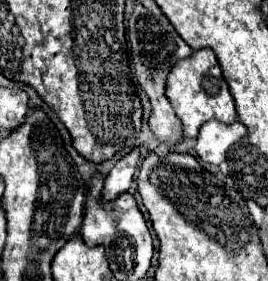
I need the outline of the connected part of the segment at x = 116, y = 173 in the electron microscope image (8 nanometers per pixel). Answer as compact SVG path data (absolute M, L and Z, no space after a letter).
M133 148L127 156L123 156L113 166L113 170L107 174L107 180L105 180L105 190L103 190L103 198L105 200L117 198L121 192L129 190L131 180L133 180L133 172L135 172L135 166L137 166L139 158L141 158L139 148Z

